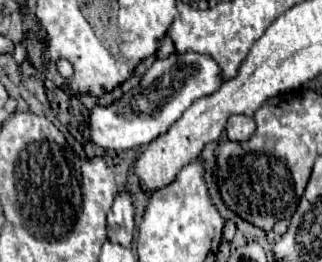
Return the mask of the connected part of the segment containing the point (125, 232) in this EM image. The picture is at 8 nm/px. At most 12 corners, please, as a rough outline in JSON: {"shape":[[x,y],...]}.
{"shape":[[118,192],[108,212],[108,240],[130,246],[134,206],[130,194]]}

